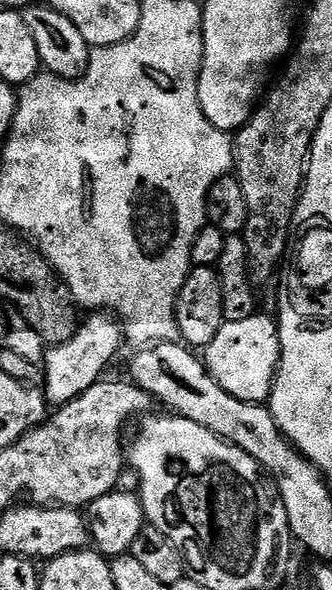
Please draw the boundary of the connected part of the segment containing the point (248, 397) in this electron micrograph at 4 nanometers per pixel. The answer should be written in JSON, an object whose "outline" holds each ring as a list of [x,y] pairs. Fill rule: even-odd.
{"outline":[[[255,313],[244,321],[225,322],[216,333],[216,341],[204,348],[204,362],[211,377],[232,397],[245,403],[265,404],[270,398],[274,374],[280,365],[280,333],[278,324],[263,313]]]}

